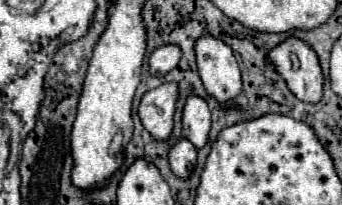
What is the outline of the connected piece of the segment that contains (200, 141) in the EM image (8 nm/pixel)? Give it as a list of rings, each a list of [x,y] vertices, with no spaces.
[[[189,97],[183,109],[183,135],[197,147],[201,149],[211,131],[211,113],[209,105],[201,97]]]

